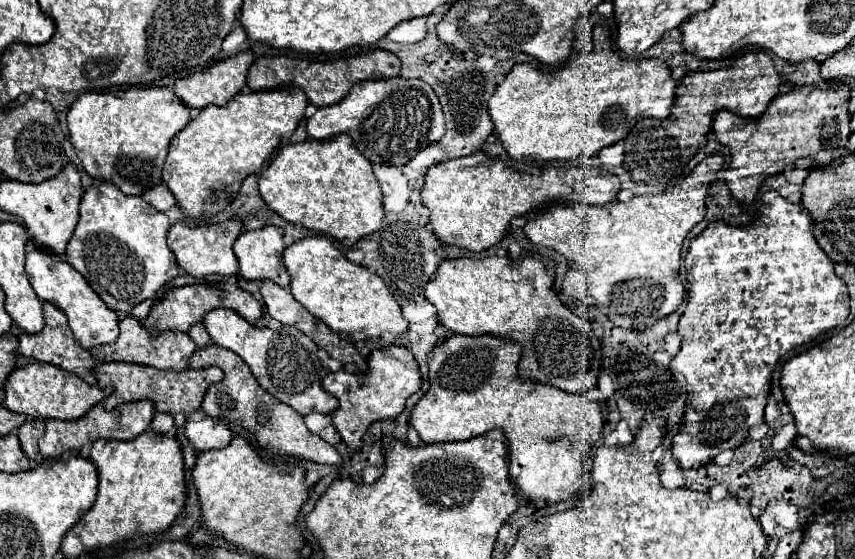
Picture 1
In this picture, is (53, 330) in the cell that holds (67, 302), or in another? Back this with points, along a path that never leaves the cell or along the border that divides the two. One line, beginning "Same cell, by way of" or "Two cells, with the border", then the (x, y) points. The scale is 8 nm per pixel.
Two cells, with the border (43, 302), (52, 303), (52, 305), (60, 309), (68, 318), (74, 339), (84, 349), (93, 352)

